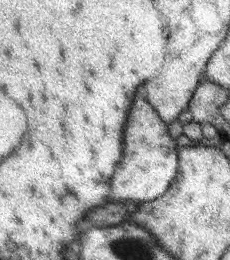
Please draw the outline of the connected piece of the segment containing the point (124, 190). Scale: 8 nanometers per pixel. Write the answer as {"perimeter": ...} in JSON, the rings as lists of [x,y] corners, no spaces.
{"perimeter":[[[143,90],[135,96],[135,108],[131,108],[125,132],[123,132],[123,159],[111,179],[111,198],[109,202],[117,200],[131,200],[151,202],[165,195],[174,184],[179,172],[179,154],[177,146],[171,142],[167,123],[155,112],[155,108],[143,100]]]}

